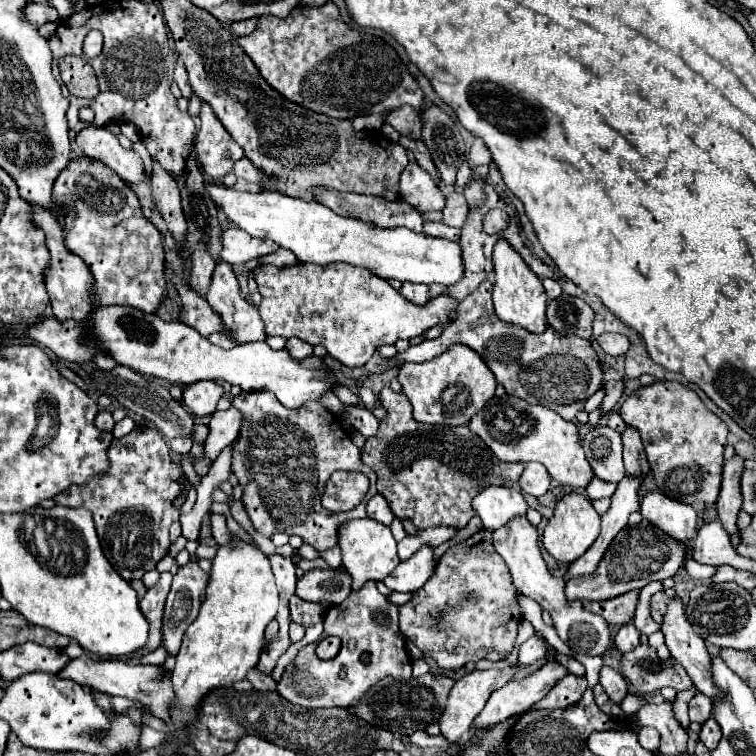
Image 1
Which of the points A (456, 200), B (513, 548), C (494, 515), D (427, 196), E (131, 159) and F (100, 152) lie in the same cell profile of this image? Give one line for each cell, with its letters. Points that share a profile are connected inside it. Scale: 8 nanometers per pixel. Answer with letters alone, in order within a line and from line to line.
A
B
C
D
E F

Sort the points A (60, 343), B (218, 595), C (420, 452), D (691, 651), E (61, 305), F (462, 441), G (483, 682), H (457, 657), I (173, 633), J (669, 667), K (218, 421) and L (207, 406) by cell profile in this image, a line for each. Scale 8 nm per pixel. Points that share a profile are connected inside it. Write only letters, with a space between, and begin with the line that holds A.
A
B
C F
D
E
G
H
I
J
K
L

